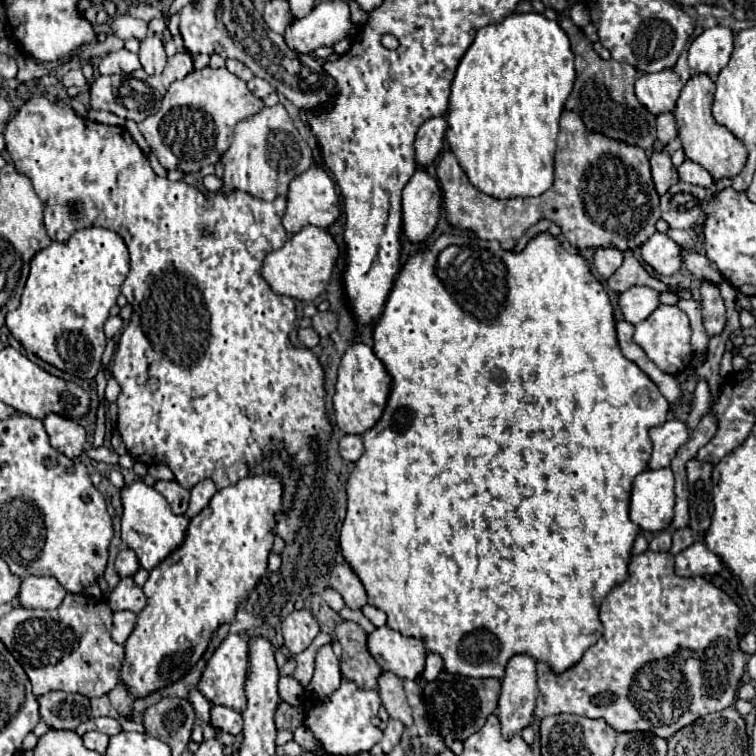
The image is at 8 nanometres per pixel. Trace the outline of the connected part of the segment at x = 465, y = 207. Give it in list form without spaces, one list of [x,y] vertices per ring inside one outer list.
[[[563,112],[559,122],[559,138],[555,150],[555,182],[553,186],[537,196],[537,198],[509,198],[509,200],[495,200],[487,198],[479,192],[459,166],[453,152],[443,152],[437,164],[437,178],[443,190],[443,200],[447,208],[447,220],[451,226],[469,228],[483,240],[499,240],[501,248],[513,250],[517,240],[531,228],[537,220],[549,218],[561,226],[567,240],[577,248],[619,248],[619,250],[635,250],[643,246],[653,234],[659,216],[659,194],[655,192],[649,158],[643,148],[635,148],[623,144],[619,140],[611,140],[609,136],[599,136],[599,132],[591,132],[575,112]]]

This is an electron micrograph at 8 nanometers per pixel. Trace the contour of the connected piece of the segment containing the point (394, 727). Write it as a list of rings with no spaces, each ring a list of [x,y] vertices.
[[[389,720],[387,722],[387,728],[385,728],[385,736],[383,736],[383,740],[379,742],[379,746],[381,746],[381,750],[387,754],[395,744],[397,744],[397,740],[401,738],[401,734],[403,734],[403,724],[399,722],[399,720]]]

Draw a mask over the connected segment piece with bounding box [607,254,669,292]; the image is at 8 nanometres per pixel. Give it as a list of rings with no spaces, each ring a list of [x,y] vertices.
[[[627,254],[623,260],[623,266],[607,280],[609,288],[615,292],[625,292],[631,286],[649,286],[657,292],[667,292],[669,286],[665,282],[661,282],[659,278],[651,276],[641,264],[639,260],[635,260],[633,254]]]

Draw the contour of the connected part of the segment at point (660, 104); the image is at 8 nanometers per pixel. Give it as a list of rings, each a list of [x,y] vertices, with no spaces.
[[[673,70],[643,74],[635,82],[635,94],[639,102],[645,104],[645,108],[653,114],[673,112],[681,88],[683,88],[683,82]]]

